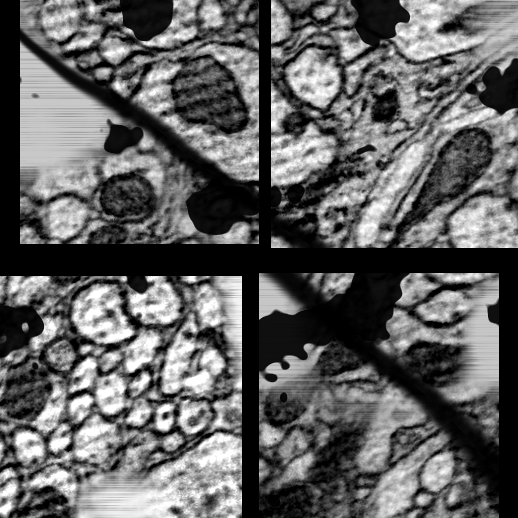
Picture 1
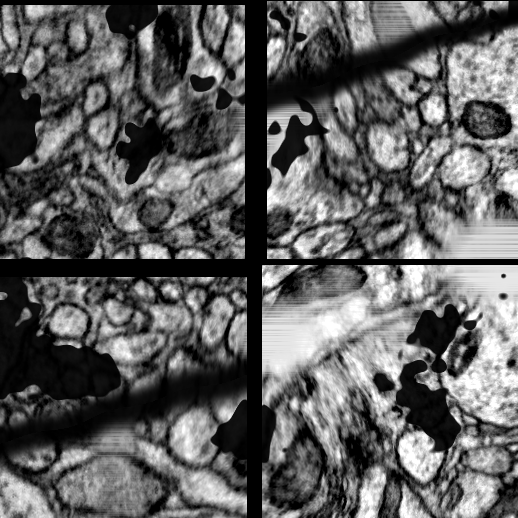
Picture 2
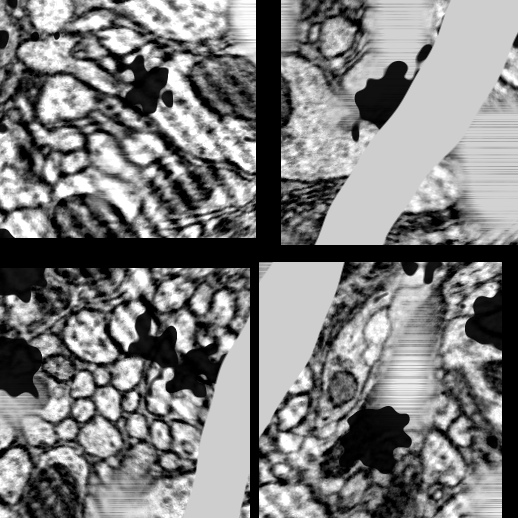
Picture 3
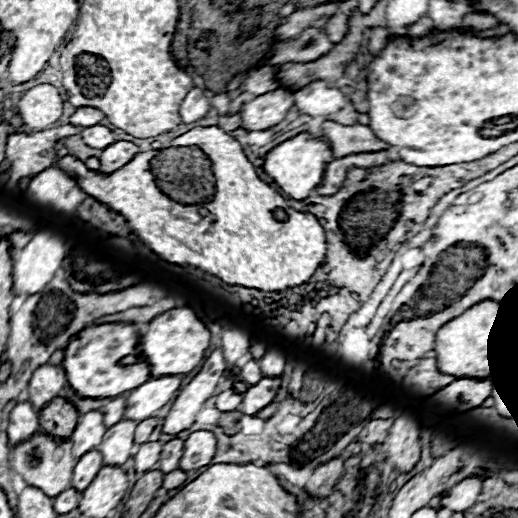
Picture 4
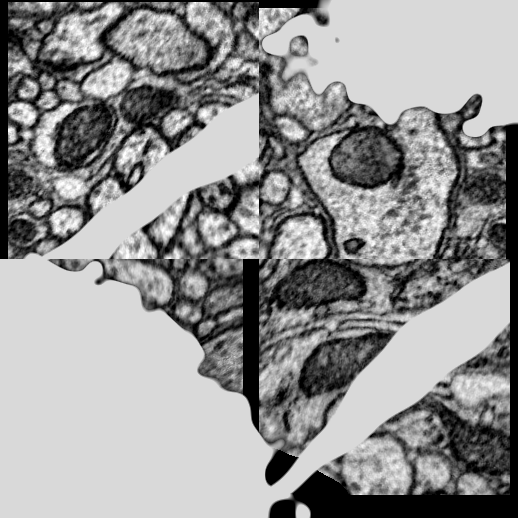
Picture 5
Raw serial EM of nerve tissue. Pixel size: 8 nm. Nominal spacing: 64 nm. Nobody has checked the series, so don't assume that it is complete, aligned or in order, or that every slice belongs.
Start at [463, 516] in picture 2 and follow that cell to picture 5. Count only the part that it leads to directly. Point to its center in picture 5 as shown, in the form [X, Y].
[275, 187]

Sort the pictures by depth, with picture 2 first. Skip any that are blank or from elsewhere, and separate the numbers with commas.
2, 1, 3, 4, 5

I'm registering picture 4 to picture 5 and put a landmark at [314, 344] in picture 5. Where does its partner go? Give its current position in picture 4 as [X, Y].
[437, 249]

